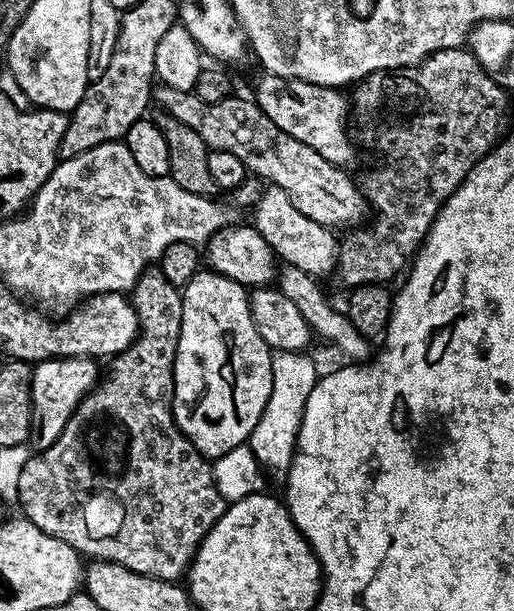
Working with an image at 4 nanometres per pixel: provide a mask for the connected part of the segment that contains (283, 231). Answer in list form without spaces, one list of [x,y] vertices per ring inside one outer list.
[[[268,185],[255,203],[253,213],[255,230],[265,236],[265,244],[271,246],[271,251],[280,263],[301,268],[303,272],[318,280],[323,278],[322,274],[327,274],[330,270],[332,273],[336,269],[337,238],[335,242],[331,235],[334,233],[328,227],[317,224],[317,220],[309,220],[305,212],[297,212],[297,208],[293,208],[293,200],[289,200],[289,196],[285,196],[281,188]]]

